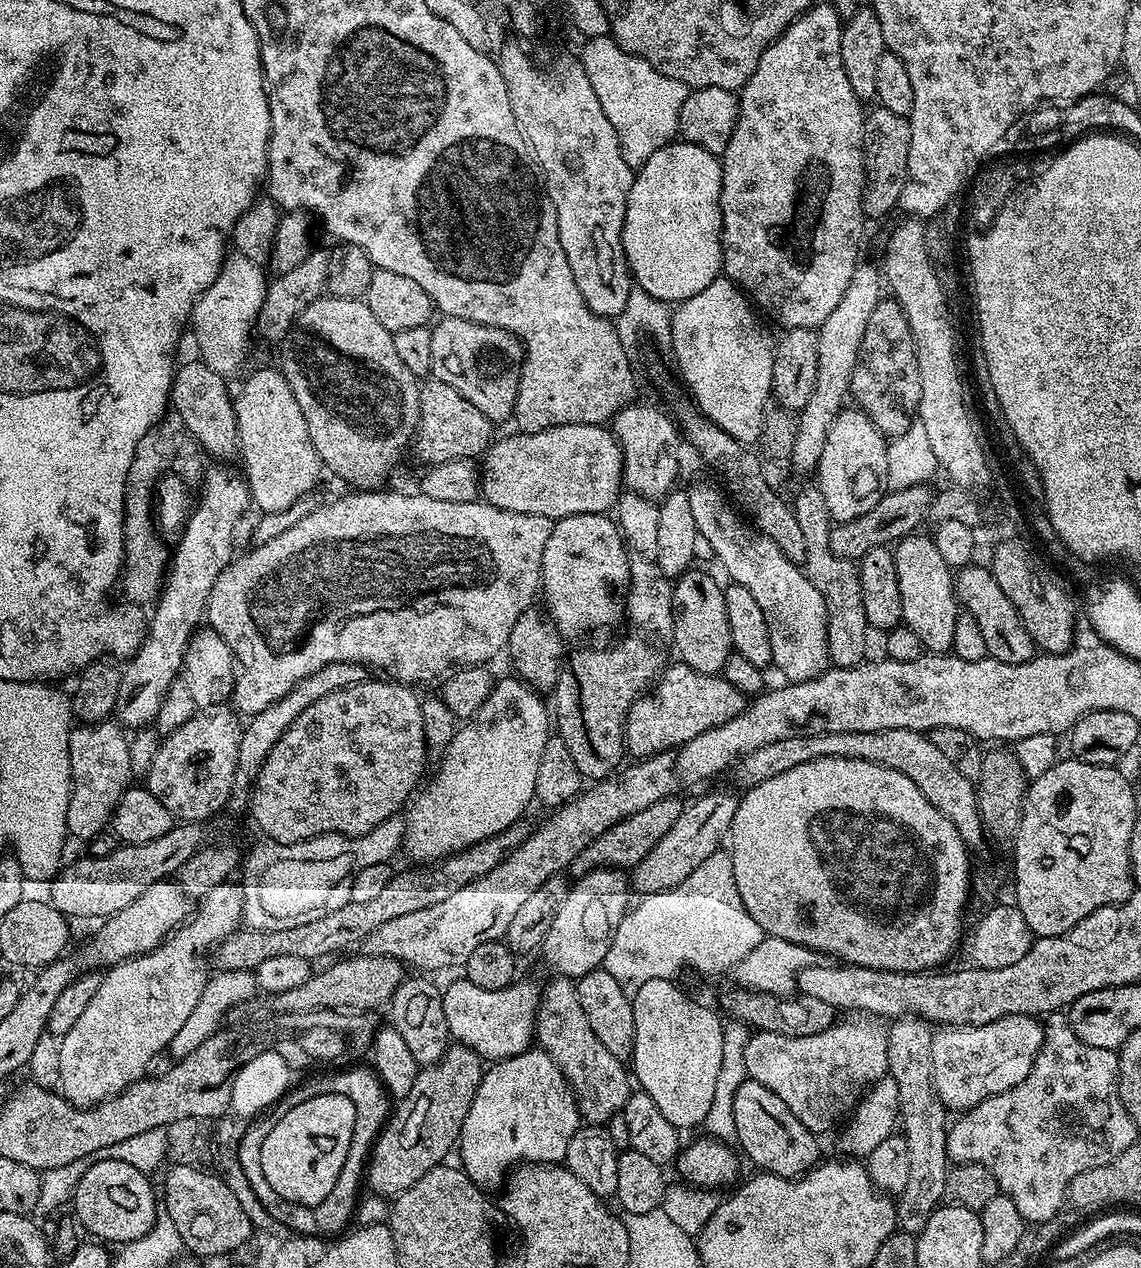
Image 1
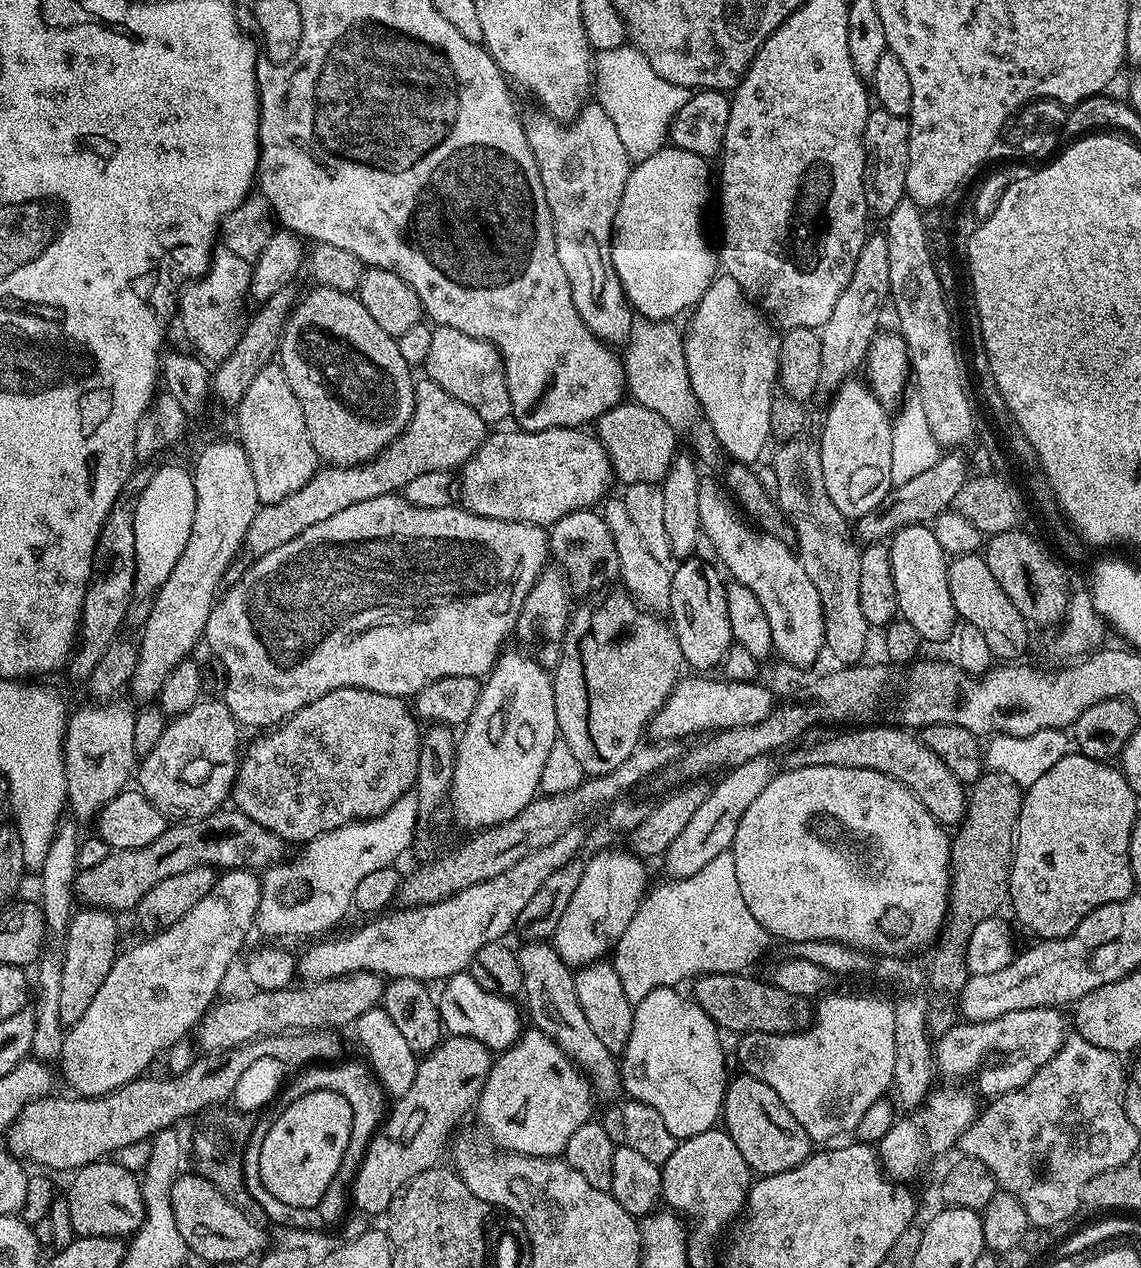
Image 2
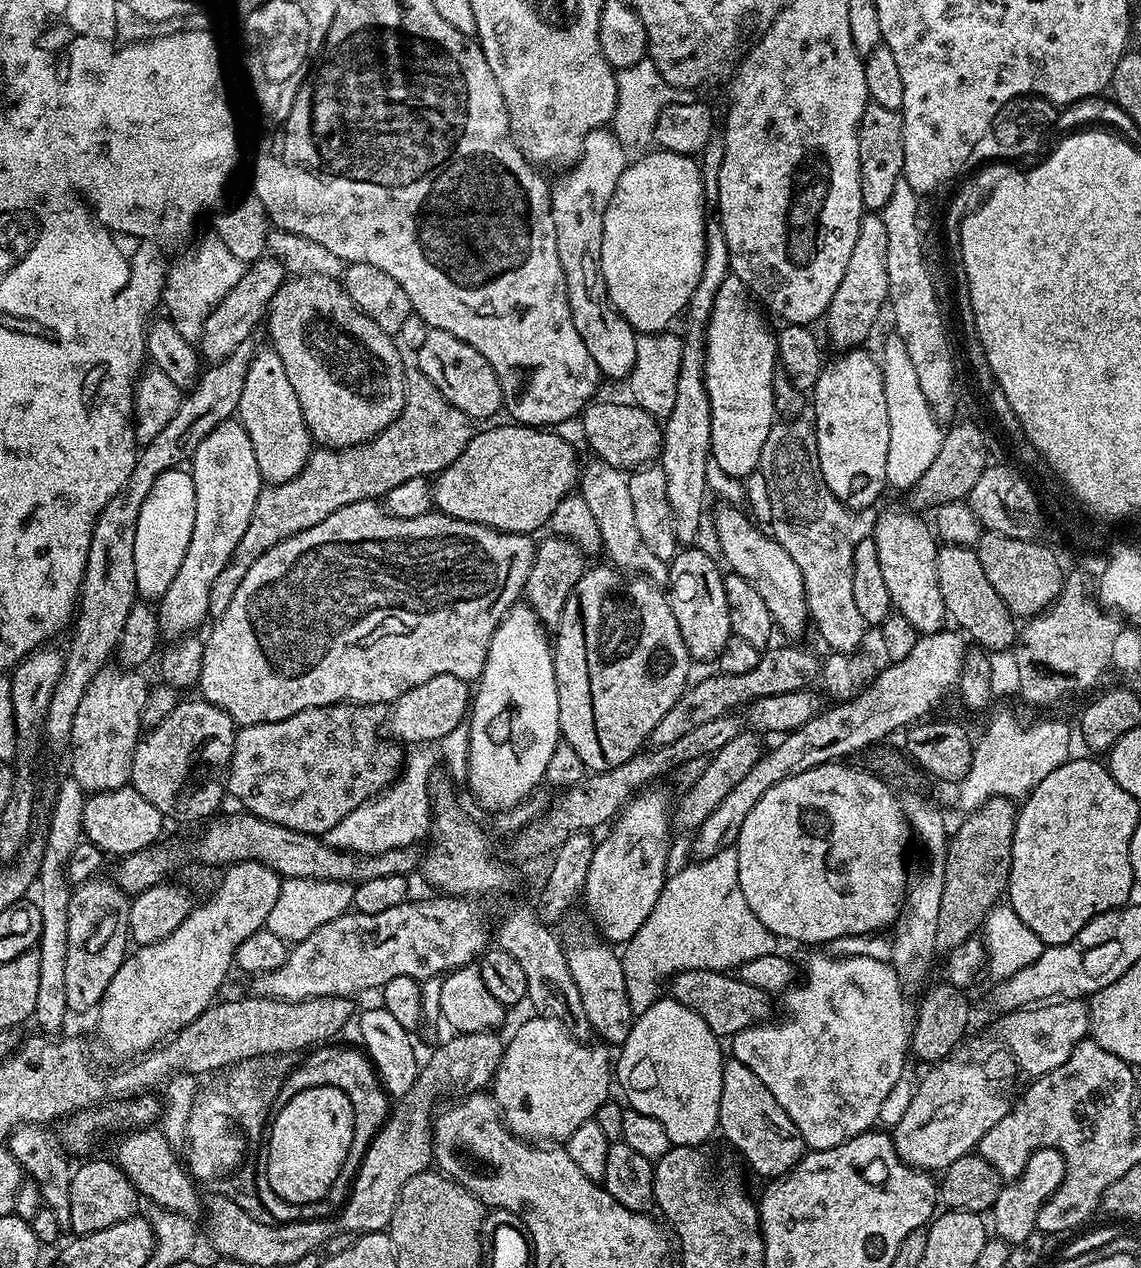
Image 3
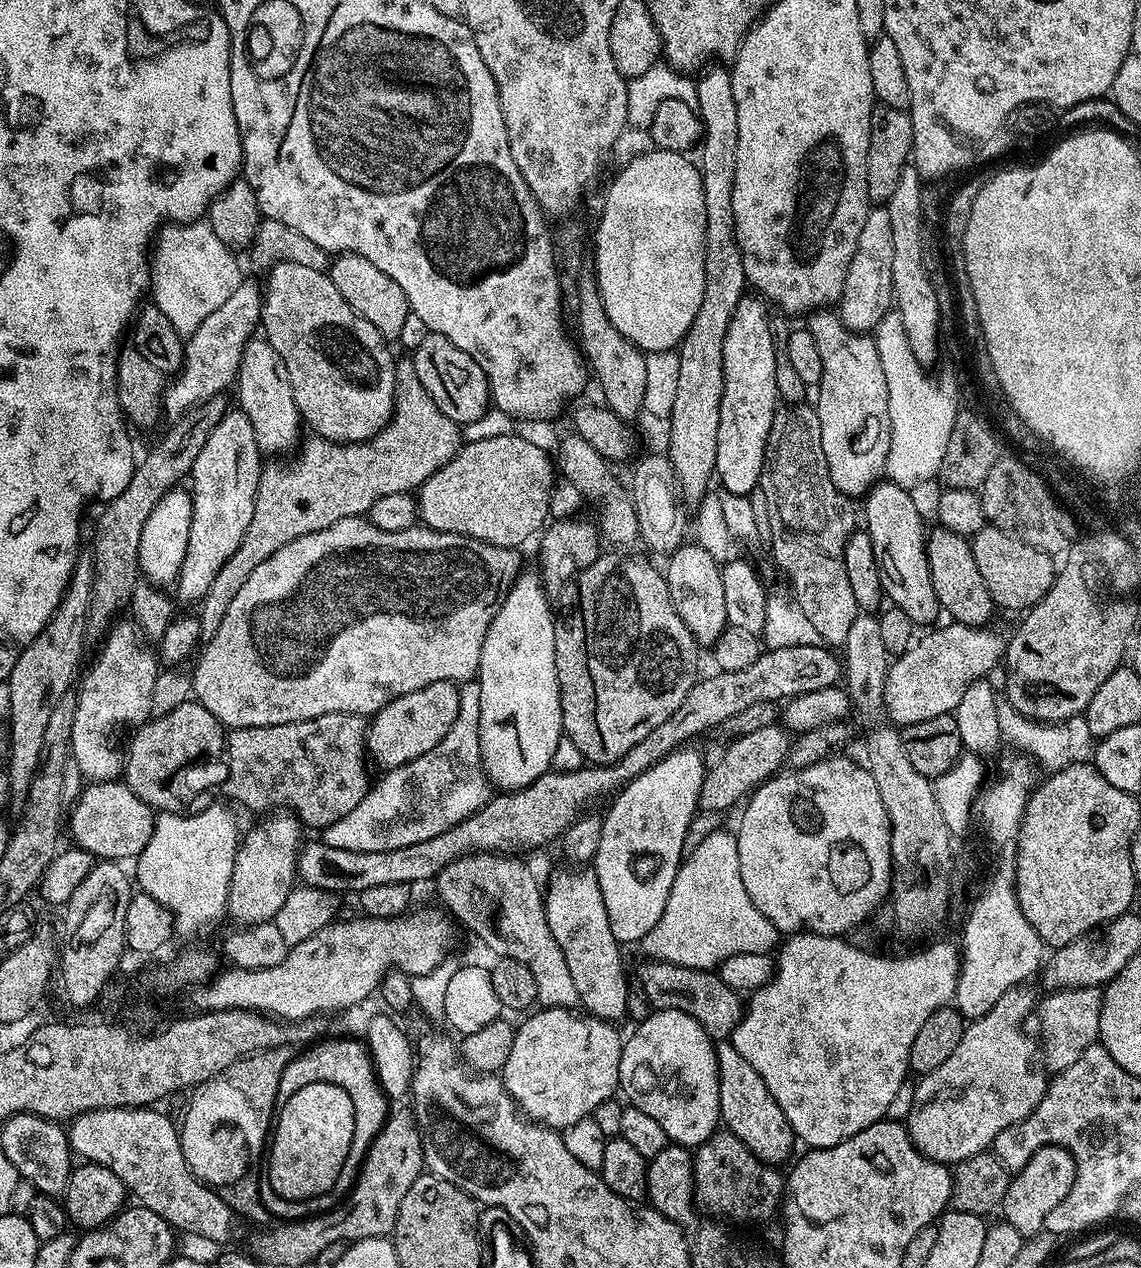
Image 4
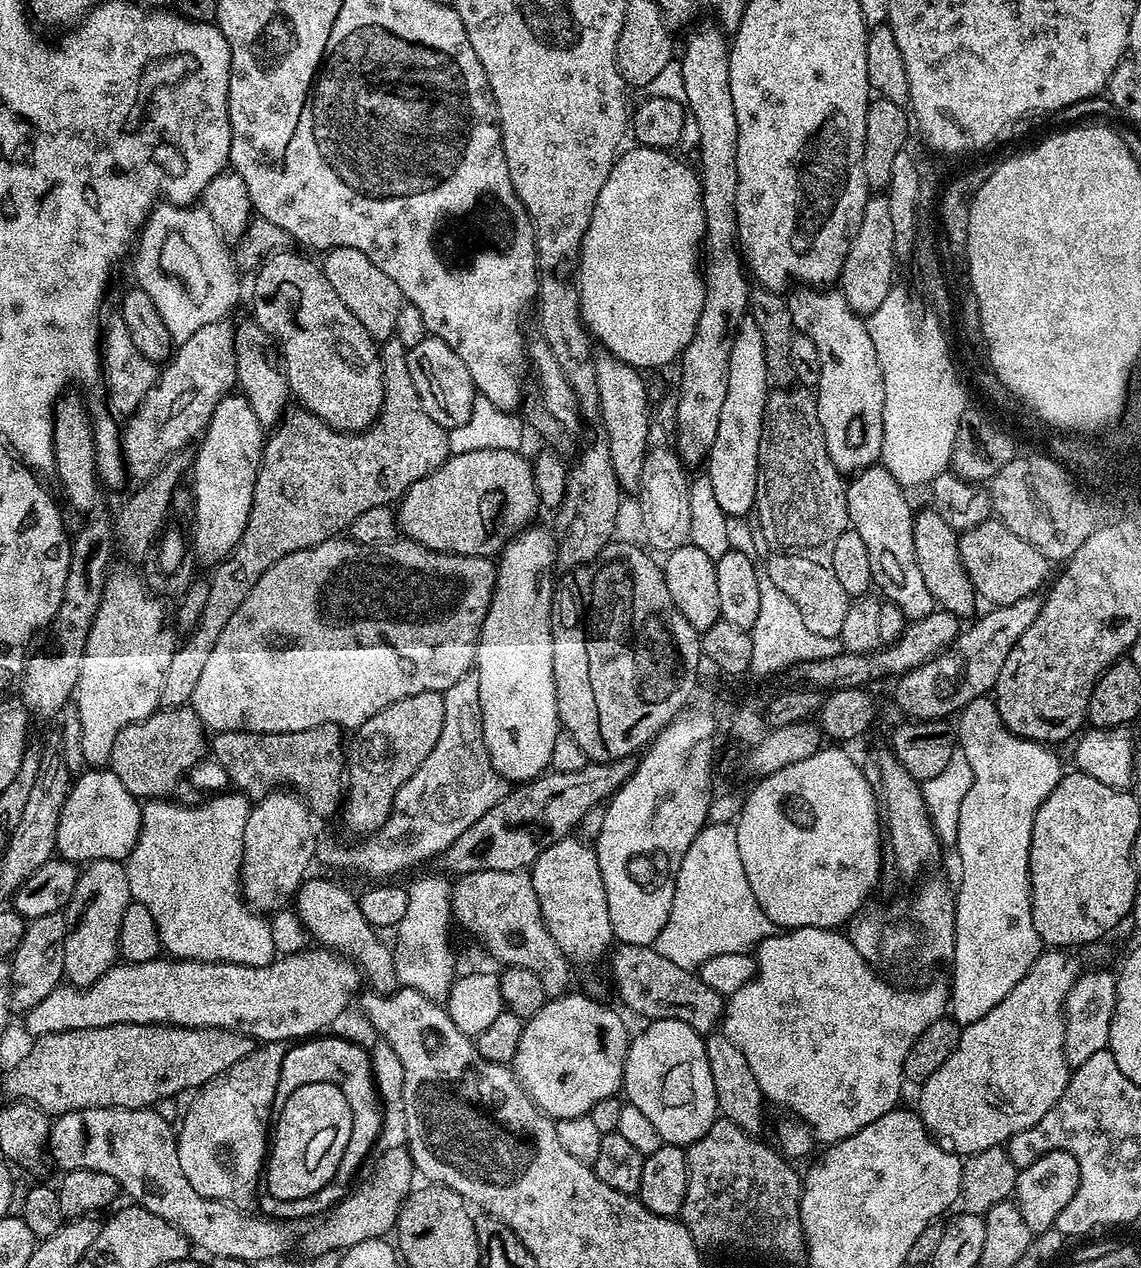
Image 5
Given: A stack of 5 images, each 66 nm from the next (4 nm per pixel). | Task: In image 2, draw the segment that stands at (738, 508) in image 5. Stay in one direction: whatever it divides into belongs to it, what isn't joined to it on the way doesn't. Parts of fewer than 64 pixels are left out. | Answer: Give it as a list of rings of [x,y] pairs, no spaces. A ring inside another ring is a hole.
[[[726,274],[717,275],[690,315],[688,329],[682,332],[686,368],[703,419],[718,436],[725,457],[737,464],[755,465],[772,436],[770,402],[780,374],[781,333]]]

